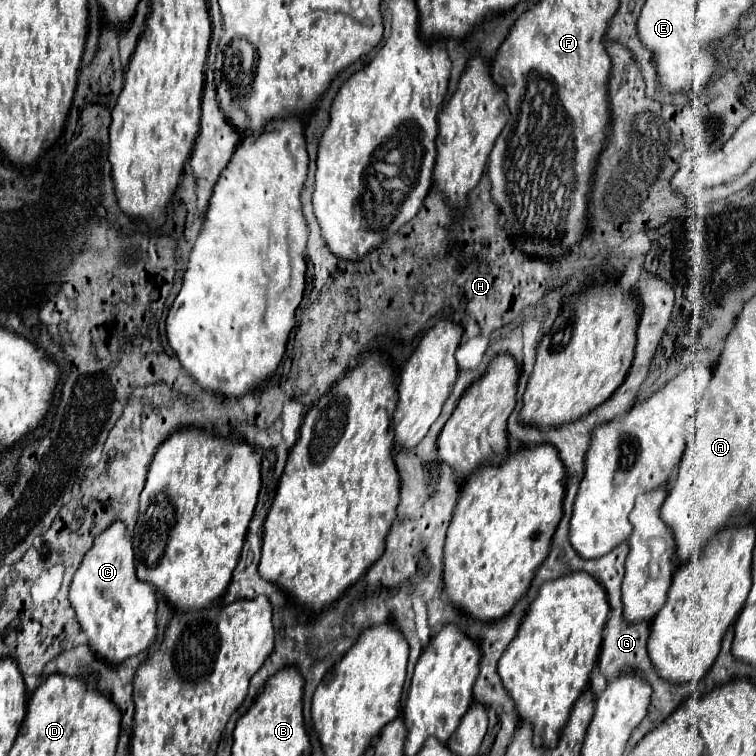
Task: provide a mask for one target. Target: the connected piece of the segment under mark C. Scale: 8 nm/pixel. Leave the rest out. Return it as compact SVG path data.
M121 521L111 523L111 527L95 537L93 547L75 571L69 601L87 635L89 647L109 663L123 663L153 643L157 595L151 585L139 583L135 575L133 543Z

